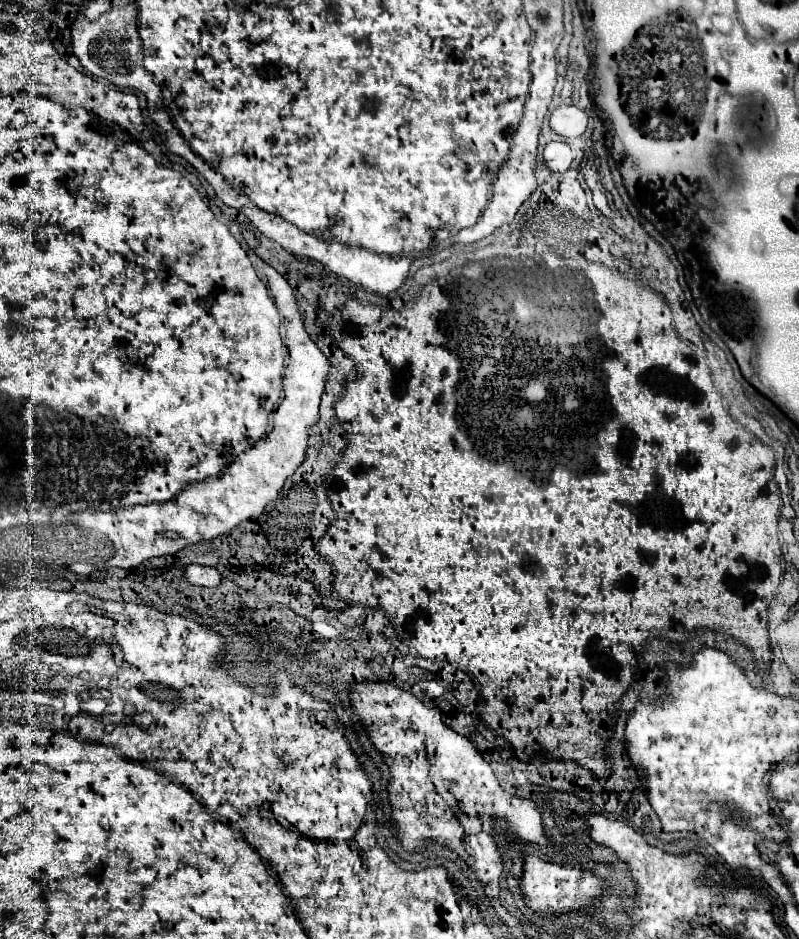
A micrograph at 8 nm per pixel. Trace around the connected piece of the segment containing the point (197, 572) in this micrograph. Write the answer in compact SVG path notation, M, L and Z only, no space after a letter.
M190 564L186 568L186 576L190 584L196 584L196 586L218 586L222 582L222 574L212 566Z

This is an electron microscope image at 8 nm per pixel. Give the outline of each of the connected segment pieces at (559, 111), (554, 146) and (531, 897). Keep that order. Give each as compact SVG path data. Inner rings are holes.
M560 106L552 112L550 124L552 124L554 132L558 132L566 138L576 138L576 136L584 134L588 116L584 114L584 110L576 108L576 106Z
M548 142L546 144L546 166L554 172L566 172L574 160L572 148L566 142Z
M524 856L524 876L522 876L522 890L528 900L528 906L538 914L560 914L580 908L590 908L592 898L598 898L604 888L604 882L594 874L582 868L566 868L566 866L552 866L544 864L544 860L536 856Z

